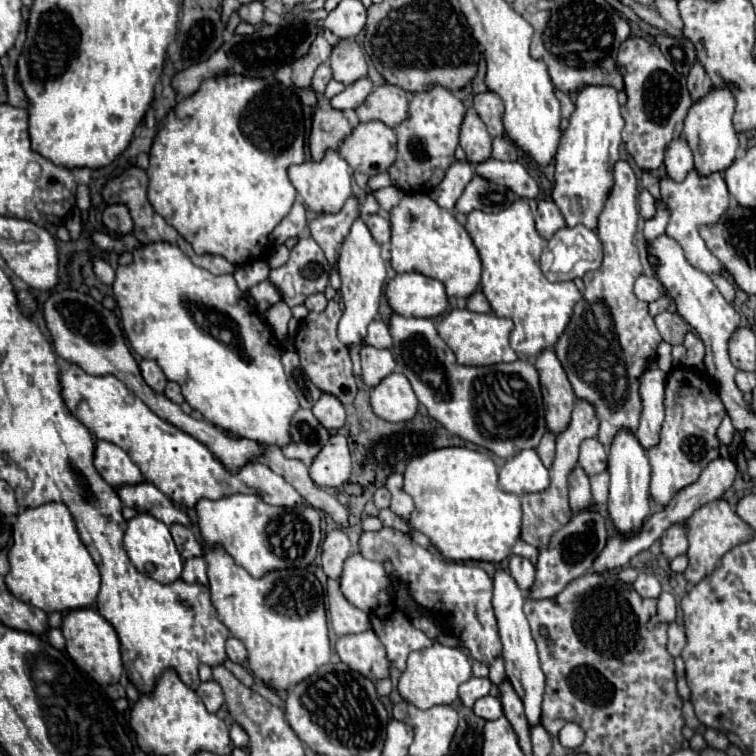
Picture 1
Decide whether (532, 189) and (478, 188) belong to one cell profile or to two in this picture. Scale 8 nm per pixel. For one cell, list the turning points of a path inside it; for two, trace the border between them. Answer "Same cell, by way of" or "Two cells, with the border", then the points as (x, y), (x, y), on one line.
Two cells, with the border (475, 175), (481, 176), (482, 178), (489, 180), (490, 182), (504, 185), (506, 188), (512, 190), (514, 194), (517, 194), (519, 196), (519, 199)

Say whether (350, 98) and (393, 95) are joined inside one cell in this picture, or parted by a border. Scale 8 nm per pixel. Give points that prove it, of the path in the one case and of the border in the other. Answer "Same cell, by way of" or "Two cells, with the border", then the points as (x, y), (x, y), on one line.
Two cells, with the border (353, 113), (364, 103), (364, 100), (367, 100), (367, 97), (372, 93), (374, 87)

